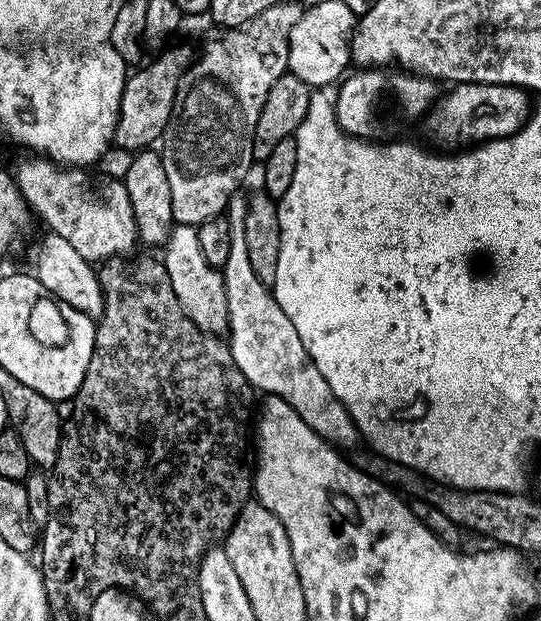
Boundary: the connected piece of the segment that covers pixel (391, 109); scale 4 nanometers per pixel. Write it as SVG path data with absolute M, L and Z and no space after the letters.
M357 69L336 88L337 120L341 128L356 139L389 141L400 136L397 134L408 123L428 116L439 98L437 87L434 80L404 69Z

